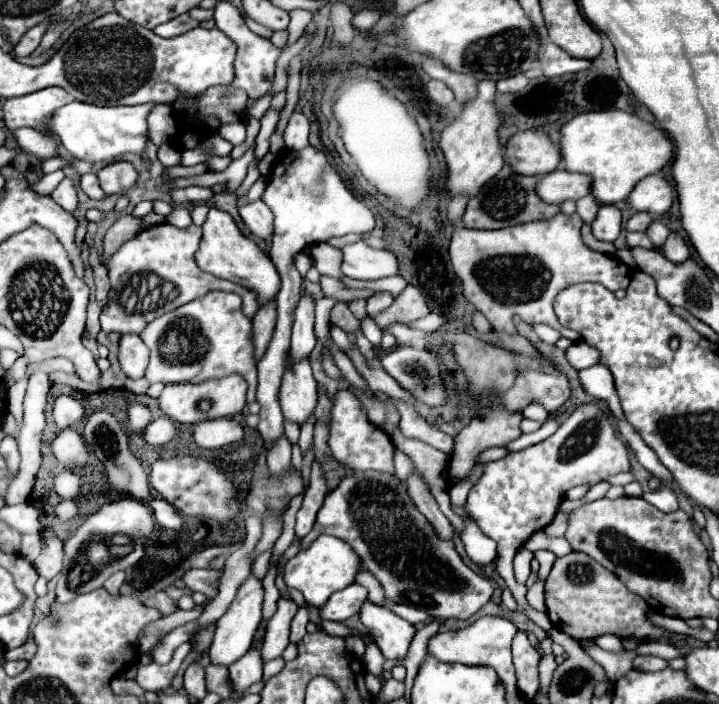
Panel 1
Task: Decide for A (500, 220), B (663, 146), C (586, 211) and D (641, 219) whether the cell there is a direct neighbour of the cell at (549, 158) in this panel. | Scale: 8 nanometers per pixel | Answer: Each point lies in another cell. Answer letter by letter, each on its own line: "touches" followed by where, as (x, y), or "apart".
A: touches (520, 173)
B: touches (560, 153)
C: apart
D: apart

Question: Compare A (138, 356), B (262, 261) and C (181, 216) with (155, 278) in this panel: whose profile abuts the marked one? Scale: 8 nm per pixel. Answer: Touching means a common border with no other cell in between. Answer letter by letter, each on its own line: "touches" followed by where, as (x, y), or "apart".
A: touches (130, 332)
B: touches (217, 276)
C: touches (177, 226)

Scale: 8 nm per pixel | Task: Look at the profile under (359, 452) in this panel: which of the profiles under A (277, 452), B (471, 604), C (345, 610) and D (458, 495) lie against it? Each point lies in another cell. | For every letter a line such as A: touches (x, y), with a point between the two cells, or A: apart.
A: apart
B: touches (373, 469)
C: apart
D: apart

